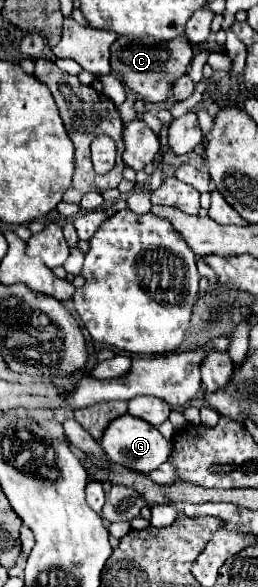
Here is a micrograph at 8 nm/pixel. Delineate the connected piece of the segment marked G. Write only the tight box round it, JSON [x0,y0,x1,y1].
[100,414,172,474]

